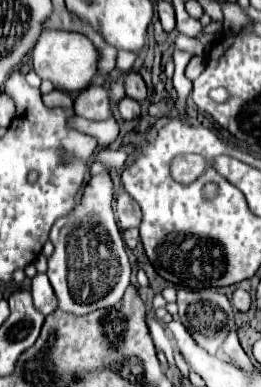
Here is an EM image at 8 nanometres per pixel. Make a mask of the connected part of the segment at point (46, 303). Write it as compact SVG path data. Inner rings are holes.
M38 274L32 278L32 298L34 298L34 306L42 312L42 314L50 314L58 308L58 298L48 282L46 274Z

